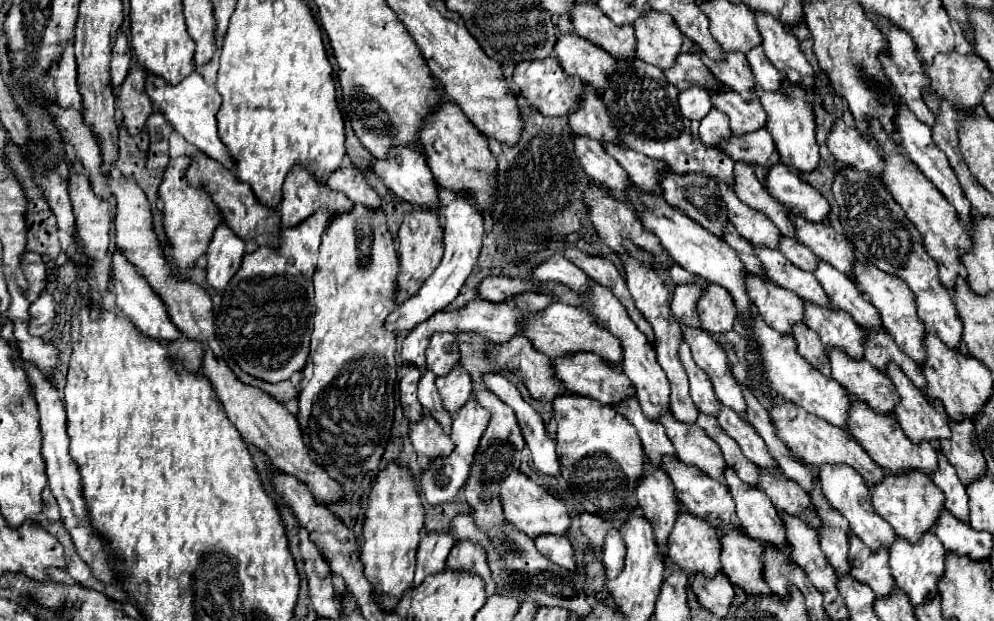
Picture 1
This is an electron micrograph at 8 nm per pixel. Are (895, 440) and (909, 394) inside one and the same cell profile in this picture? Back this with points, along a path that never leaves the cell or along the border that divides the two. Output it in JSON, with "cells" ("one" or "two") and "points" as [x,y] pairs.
{"cells":"two","points":[[894,416],[897,420],[897,425],[901,426],[903,433],[908,438],[910,438],[912,442],[915,442],[917,445],[923,441],[934,443]]}

